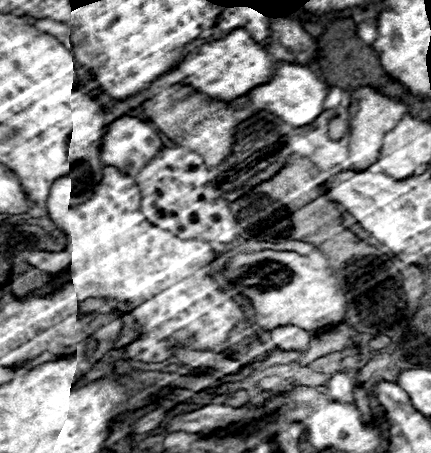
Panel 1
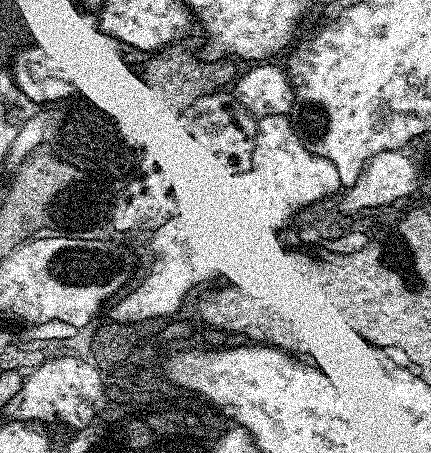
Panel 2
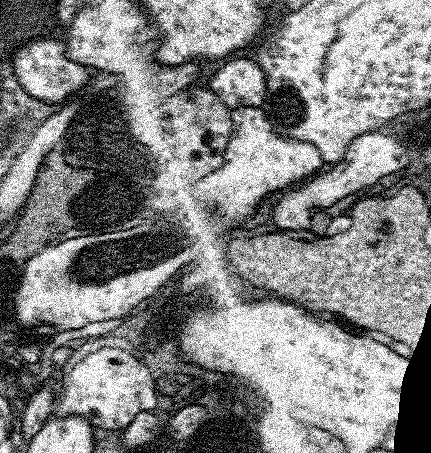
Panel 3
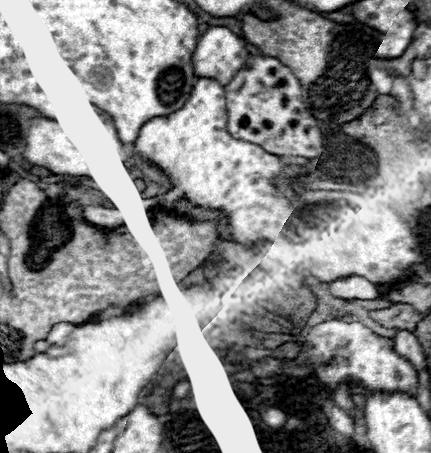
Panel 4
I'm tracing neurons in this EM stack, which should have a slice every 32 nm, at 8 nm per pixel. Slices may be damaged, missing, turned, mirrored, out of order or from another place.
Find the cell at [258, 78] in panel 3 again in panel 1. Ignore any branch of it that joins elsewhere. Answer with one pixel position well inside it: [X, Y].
[129, 144]

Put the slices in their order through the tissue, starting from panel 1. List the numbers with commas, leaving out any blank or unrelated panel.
1, 4, 2, 3

